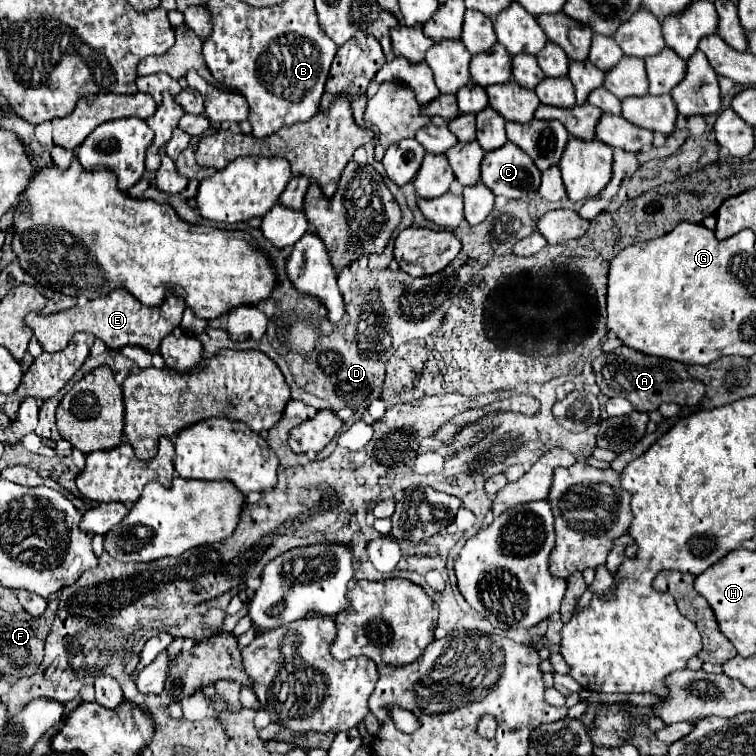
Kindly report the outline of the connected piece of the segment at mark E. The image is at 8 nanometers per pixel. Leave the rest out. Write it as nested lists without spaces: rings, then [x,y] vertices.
[[[117,288],[109,296],[91,300],[85,306],[75,306],[75,308],[69,308],[69,310],[51,314],[51,316],[33,314],[33,316],[25,316],[24,321],[33,330],[41,348],[51,354],[63,350],[75,332],[89,332],[95,338],[99,338],[101,342],[105,342],[107,348],[115,348],[115,350],[135,344],[149,352],[157,352],[161,340],[165,336],[169,336],[173,332],[173,328],[177,328],[181,324],[183,310],[185,310],[185,300],[175,294],[169,294],[165,298],[163,306],[149,308],[149,306],[143,306],[139,300],[135,300],[127,290]]]

